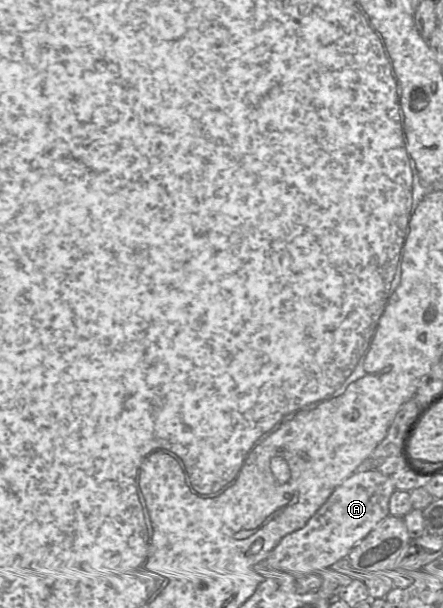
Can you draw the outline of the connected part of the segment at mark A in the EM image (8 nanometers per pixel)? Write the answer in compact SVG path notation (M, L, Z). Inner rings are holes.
M377 470L356 471L333 491L304 527L283 537L267 558L259 564L267 569L282 571L292 577L294 574L286 570L314 574L312 572L329 569L335 562L345 558L364 537L389 516L389 500L395 490L390 477Z

